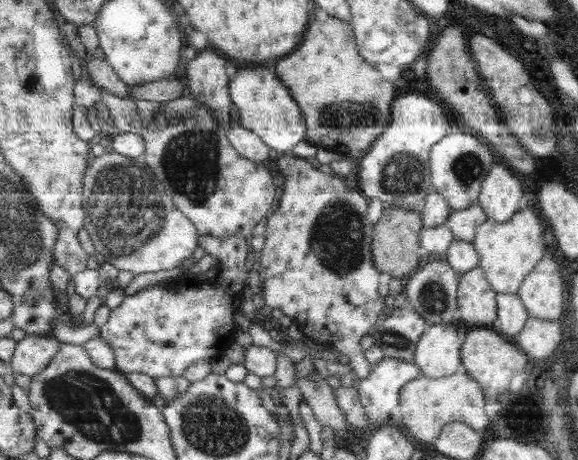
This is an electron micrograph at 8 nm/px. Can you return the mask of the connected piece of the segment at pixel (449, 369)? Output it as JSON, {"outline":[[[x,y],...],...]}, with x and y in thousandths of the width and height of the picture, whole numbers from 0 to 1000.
{"outline":[[[787,700],[740,711],[720,761],[716,789],[740,822],[765,822],[799,807],[801,743]]]}

